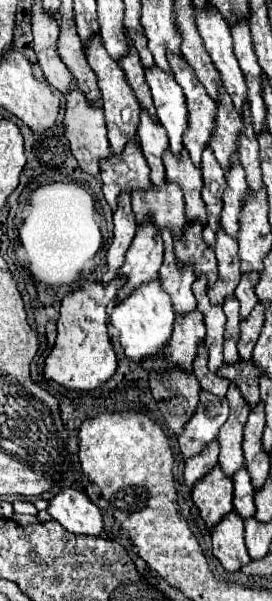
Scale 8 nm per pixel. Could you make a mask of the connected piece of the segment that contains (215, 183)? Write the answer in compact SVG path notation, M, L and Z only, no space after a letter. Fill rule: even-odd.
M210 146L202 152L202 200L208 208L208 220L204 226L204 240L206 244L214 246L216 242L216 228L220 226L220 212L222 212L222 194L226 190L224 170L218 166L218 160L214 158Z

